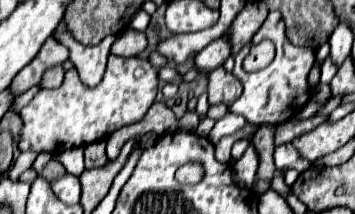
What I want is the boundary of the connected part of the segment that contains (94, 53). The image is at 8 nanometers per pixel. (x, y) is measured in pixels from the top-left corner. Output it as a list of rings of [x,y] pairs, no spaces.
[[[63,21],[59,23],[55,35],[63,37],[63,43],[69,47],[71,51],[71,61],[75,65],[75,69],[81,73],[81,79],[87,83],[89,87],[95,87],[101,82],[104,72],[106,70],[107,60],[113,41],[121,35],[109,35],[105,37],[99,45],[95,47],[85,47],[85,45],[79,45],[77,41],[71,41],[71,37],[67,37],[63,33]]]

